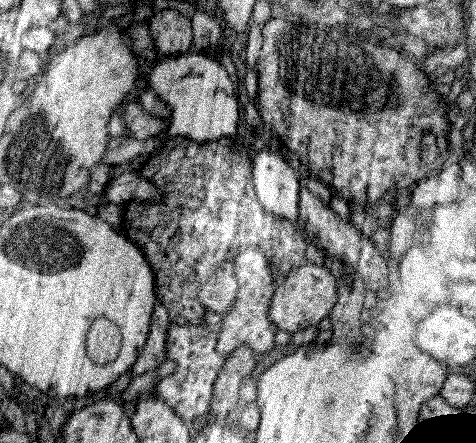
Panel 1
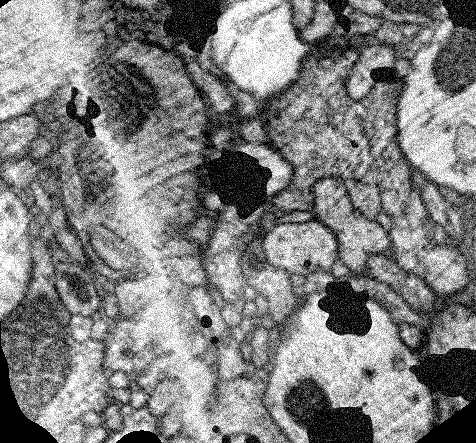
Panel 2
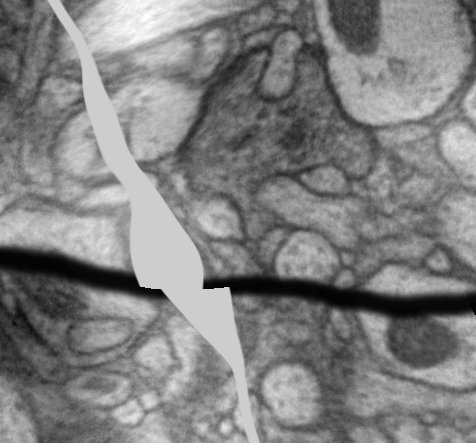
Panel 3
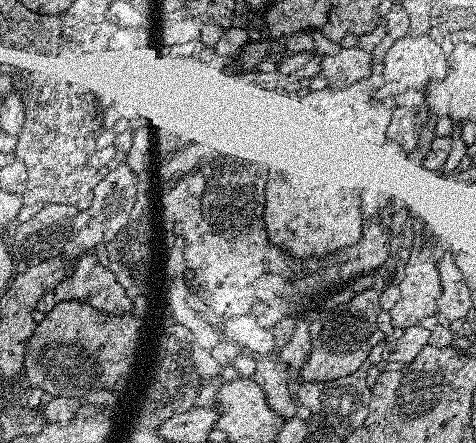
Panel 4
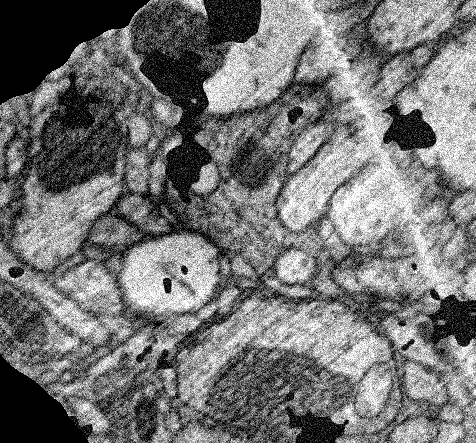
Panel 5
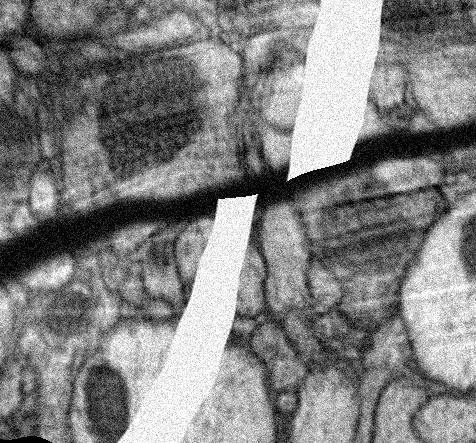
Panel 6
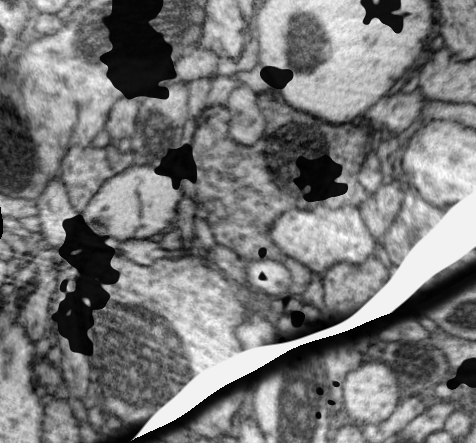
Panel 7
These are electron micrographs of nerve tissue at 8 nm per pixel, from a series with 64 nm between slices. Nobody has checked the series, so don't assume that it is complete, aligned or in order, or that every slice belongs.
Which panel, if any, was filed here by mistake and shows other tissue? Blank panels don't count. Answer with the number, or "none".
4

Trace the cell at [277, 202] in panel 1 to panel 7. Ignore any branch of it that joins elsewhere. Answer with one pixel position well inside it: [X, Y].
[273, 278]

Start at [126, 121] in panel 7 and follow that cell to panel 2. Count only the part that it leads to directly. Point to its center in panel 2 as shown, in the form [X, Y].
[304, 4]

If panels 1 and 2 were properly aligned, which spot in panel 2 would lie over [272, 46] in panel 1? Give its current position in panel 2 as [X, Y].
[143, 60]

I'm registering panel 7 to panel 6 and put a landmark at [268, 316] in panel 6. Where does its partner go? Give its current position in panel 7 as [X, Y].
[382, 252]

